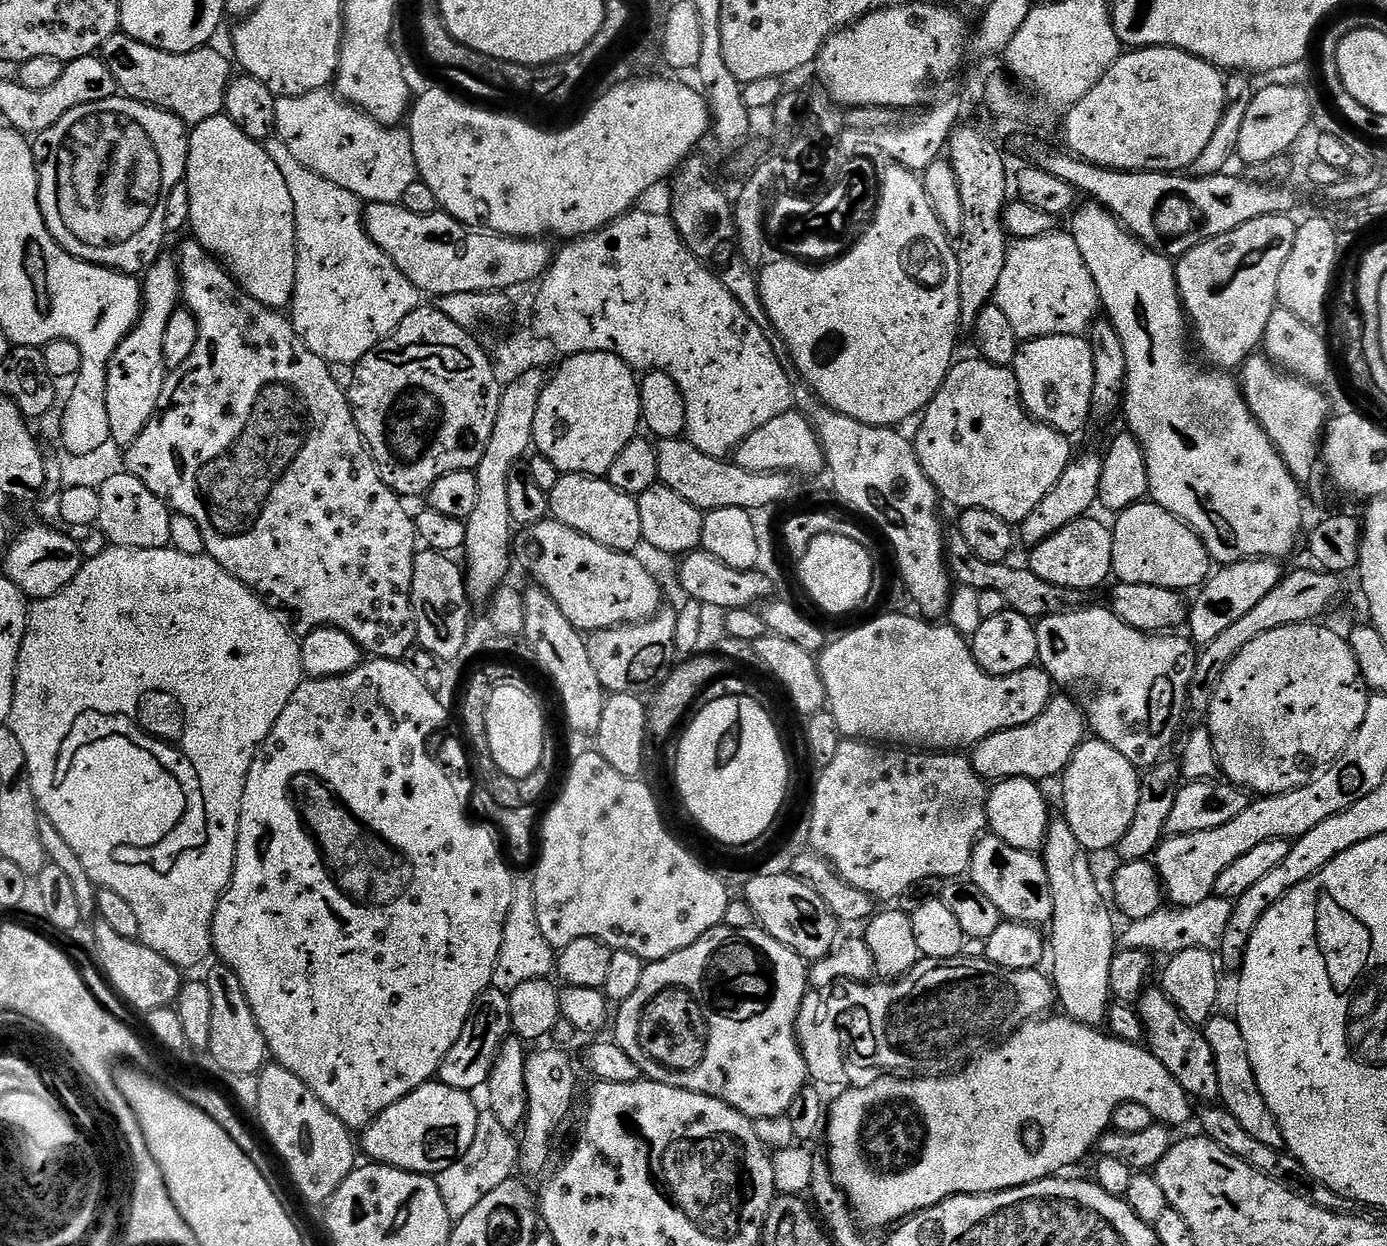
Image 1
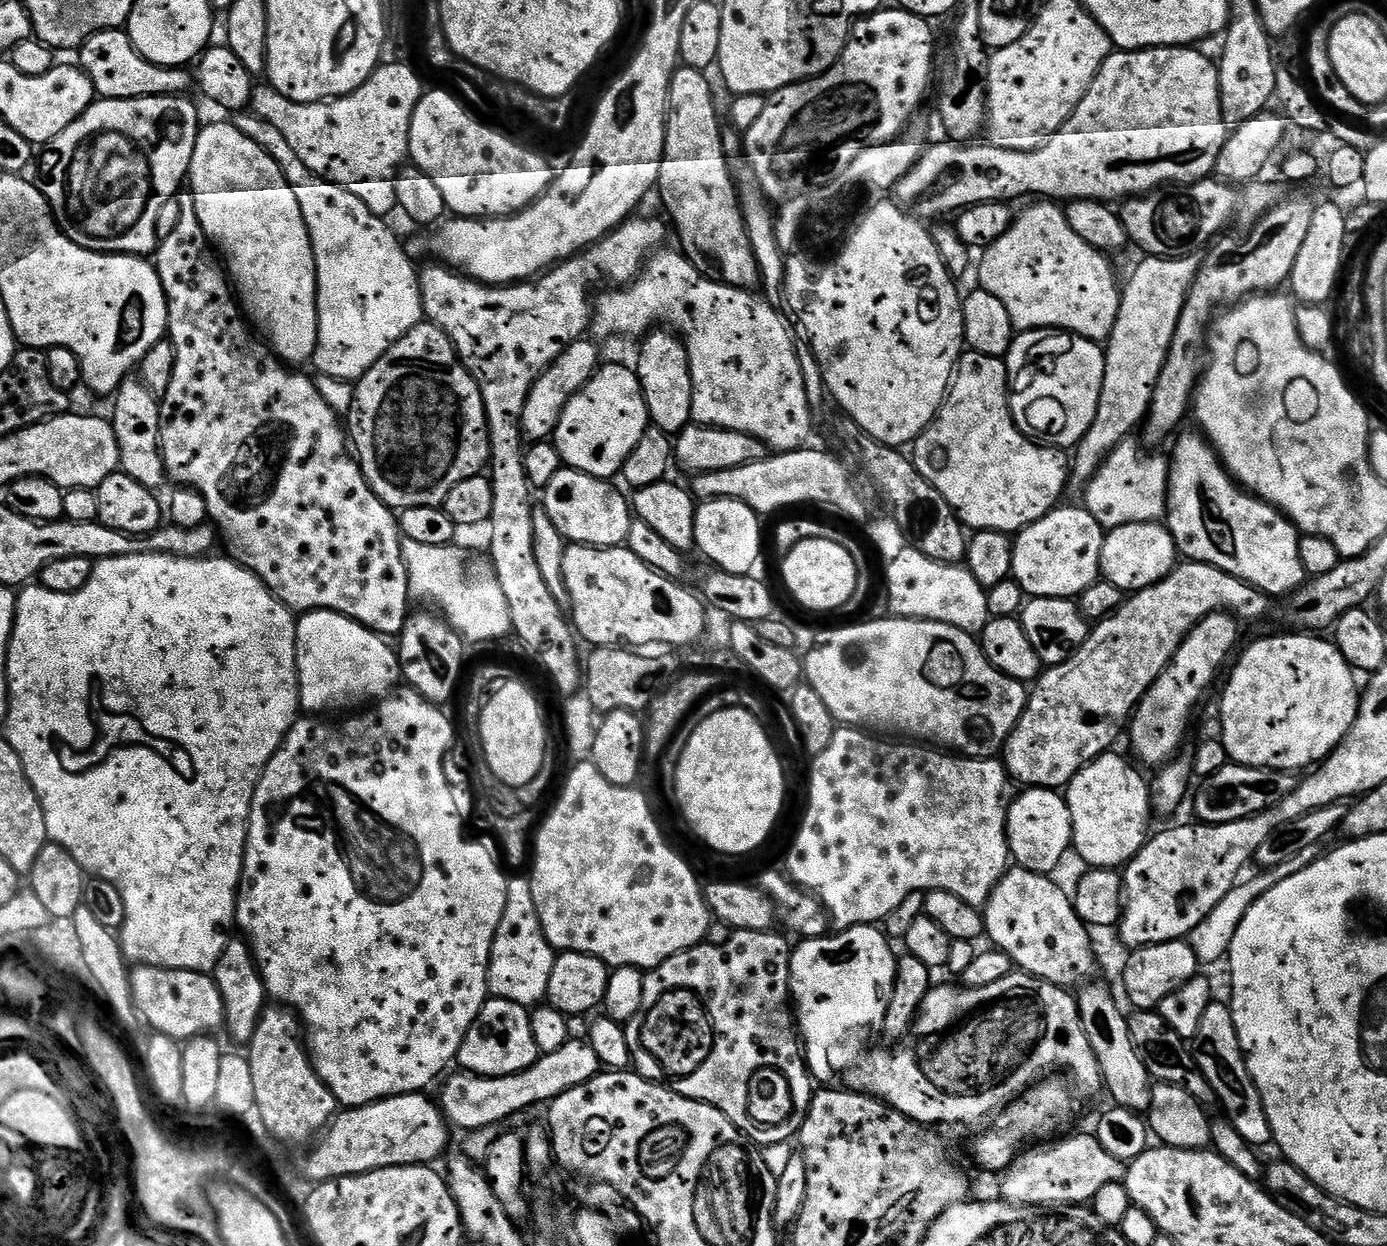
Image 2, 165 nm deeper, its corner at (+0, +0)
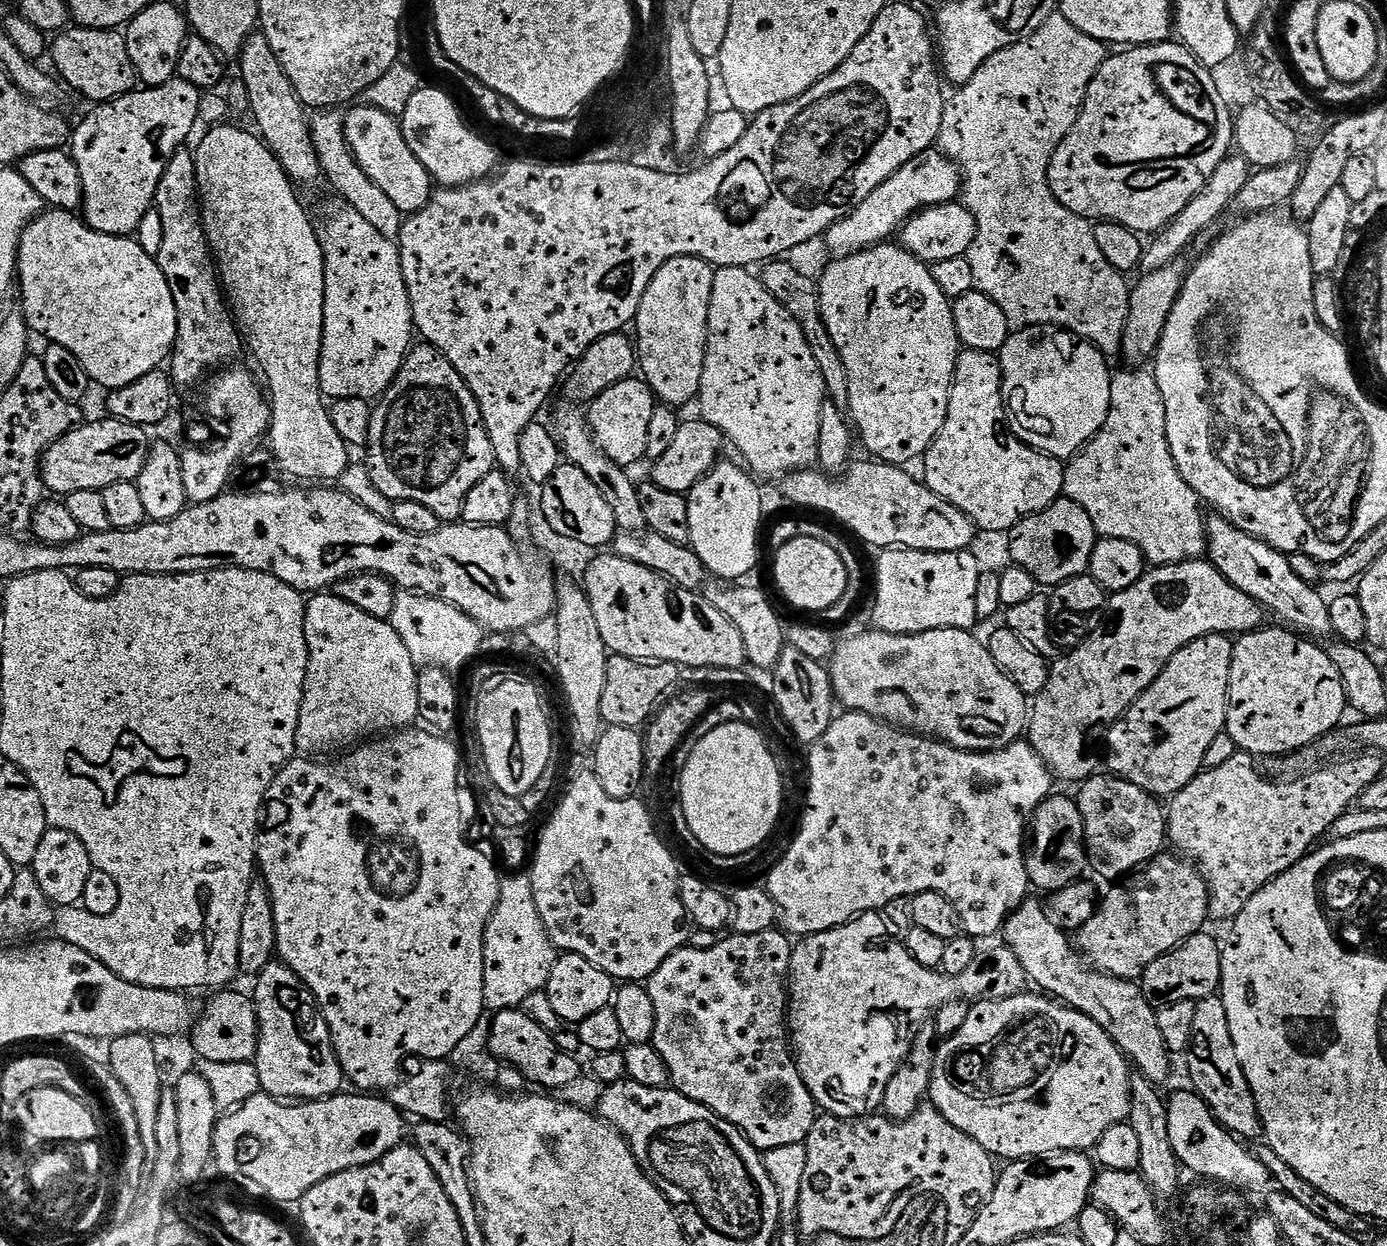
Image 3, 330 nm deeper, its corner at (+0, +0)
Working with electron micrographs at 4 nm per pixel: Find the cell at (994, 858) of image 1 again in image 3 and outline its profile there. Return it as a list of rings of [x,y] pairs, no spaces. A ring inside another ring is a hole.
[[[1035,898],[1025,900],[1018,906],[1018,910],[1014,910],[1008,915],[1008,921],[1004,923],[1002,929],[1003,936],[1003,943],[1014,954],[1014,958],[1018,958],[1018,962],[1022,962],[1022,970],[1028,975],[1028,979],[1033,985],[1037,984],[1035,987],[1041,993],[1067,1004],[1068,1007],[1078,1010],[1094,1022],[1098,1022],[1098,1026],[1102,1026],[1102,1030],[1106,1030],[1106,1034],[1110,1034],[1112,1041],[1128,1057],[1139,1075],[1144,1076],[1152,1084],[1164,1086],[1168,1075],[1172,1072],[1173,1057],[1168,1051],[1166,1042],[1162,1042],[1162,1033],[1158,1031],[1156,1008],[1144,997],[1139,983],[1120,980],[1117,976],[1107,976],[1105,972],[1097,972],[1095,968],[1085,963],[1081,953],[1074,947],[1073,941],[1072,944],[1068,941],[1071,940],[1069,933],[1061,930],[1054,922],[1050,922],[1047,907],[1041,901],[1039,904]]]

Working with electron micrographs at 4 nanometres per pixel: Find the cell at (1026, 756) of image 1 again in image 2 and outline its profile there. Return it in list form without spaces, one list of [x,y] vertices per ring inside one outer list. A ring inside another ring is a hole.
[[[1195,562],[1181,563],[1172,569],[1172,573],[1165,580],[1159,580],[1154,586],[1144,588],[1141,592],[1131,593],[1111,616],[1104,617],[1085,635],[1083,644],[1063,664],[1054,664],[1047,670],[1041,671],[1034,684],[1036,689],[1033,687],[1028,697],[1028,708],[1022,714],[1020,721],[1016,723],[1016,729],[1010,733],[1008,741],[1004,743],[1002,749],[1002,763],[1007,768],[1009,777],[1016,782],[1021,780],[1021,785],[1030,788],[1063,789],[1072,781],[1074,774],[1078,774],[1078,770],[1082,770],[1090,761],[1097,760],[1102,753],[1113,747],[1112,743],[1120,736],[1120,727],[1123,724],[1125,727],[1126,721],[1135,713],[1136,705],[1150,690],[1150,686],[1155,680],[1168,669],[1174,654],[1182,646],[1185,638],[1192,633],[1194,626],[1198,626],[1198,622],[1202,622],[1212,612],[1227,612],[1240,622],[1243,622],[1243,620],[1260,620],[1267,614],[1268,604],[1270,604],[1270,597],[1265,592],[1259,592],[1254,586],[1242,583],[1238,578],[1226,574],[1221,568],[1215,568],[1212,564],[1197,564]]]

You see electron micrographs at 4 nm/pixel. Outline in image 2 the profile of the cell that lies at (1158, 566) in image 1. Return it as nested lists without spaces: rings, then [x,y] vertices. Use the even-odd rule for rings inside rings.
[[[1138,522],[1118,526],[1104,537],[1100,575],[1125,594],[1141,592],[1144,588],[1154,586],[1159,580],[1165,580],[1177,564],[1176,543],[1163,523]]]

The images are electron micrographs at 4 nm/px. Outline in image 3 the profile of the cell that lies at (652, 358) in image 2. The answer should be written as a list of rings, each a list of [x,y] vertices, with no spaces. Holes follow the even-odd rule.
[[[679,256],[678,258],[670,258],[670,262],[666,262],[662,266],[662,270],[658,270],[654,274],[654,278],[650,282],[650,286],[646,286],[646,294],[642,294],[642,306],[638,310],[634,321],[634,329],[636,328],[636,336],[634,335],[634,343],[636,345],[636,354],[638,357],[638,372],[642,379],[652,388],[652,393],[656,395],[657,401],[661,404],[670,404],[673,408],[683,409],[683,404],[688,404],[697,399],[702,386],[702,370],[706,362],[706,346],[708,345],[708,311],[710,310],[710,294],[712,293],[712,273],[714,269],[702,258],[697,256]]]

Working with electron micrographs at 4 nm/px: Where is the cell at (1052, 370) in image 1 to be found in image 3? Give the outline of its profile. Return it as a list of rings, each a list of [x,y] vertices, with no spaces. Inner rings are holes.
[[[1022,328],[1009,335],[998,355],[1004,379],[1004,406],[1008,414],[1008,426],[1023,444],[1067,462],[1096,437],[1098,430],[1102,430],[1110,410],[1114,372],[1108,369],[1109,361],[1104,353],[1098,351],[1089,340],[1075,336],[1065,328]]]

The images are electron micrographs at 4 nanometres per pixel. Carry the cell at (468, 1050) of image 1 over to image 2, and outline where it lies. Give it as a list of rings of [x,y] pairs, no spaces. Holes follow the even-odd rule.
[[[490,998],[482,1006],[478,1018],[474,1018],[462,1042],[459,1067],[474,1076],[513,1076],[515,1072],[534,1066],[542,1054],[534,1042],[534,1030],[530,1030],[531,1021],[529,1009],[525,1005]]]

